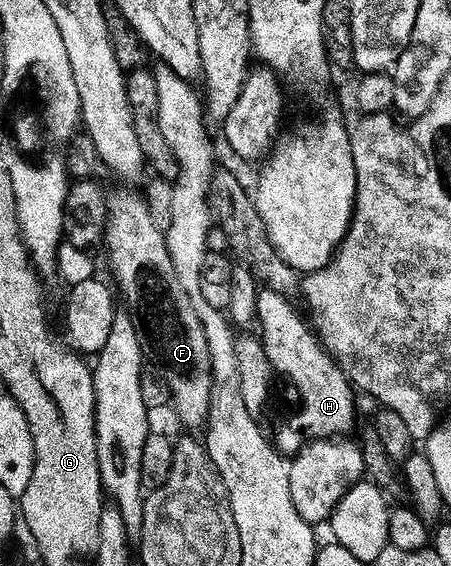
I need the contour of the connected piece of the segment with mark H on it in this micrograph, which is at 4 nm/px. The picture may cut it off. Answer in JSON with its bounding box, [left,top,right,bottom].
[257,288,355,455]

